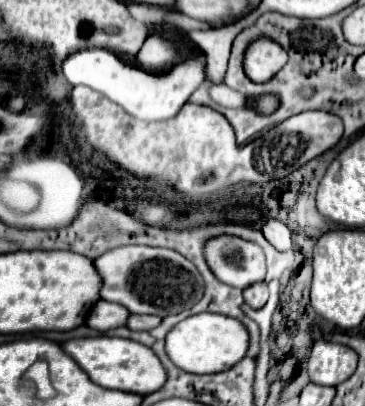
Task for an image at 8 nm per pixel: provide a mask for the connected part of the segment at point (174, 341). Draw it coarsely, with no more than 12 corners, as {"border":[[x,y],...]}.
{"border":[[196,314],[166,336],[190,374],[216,374],[248,352],[244,324]]}

